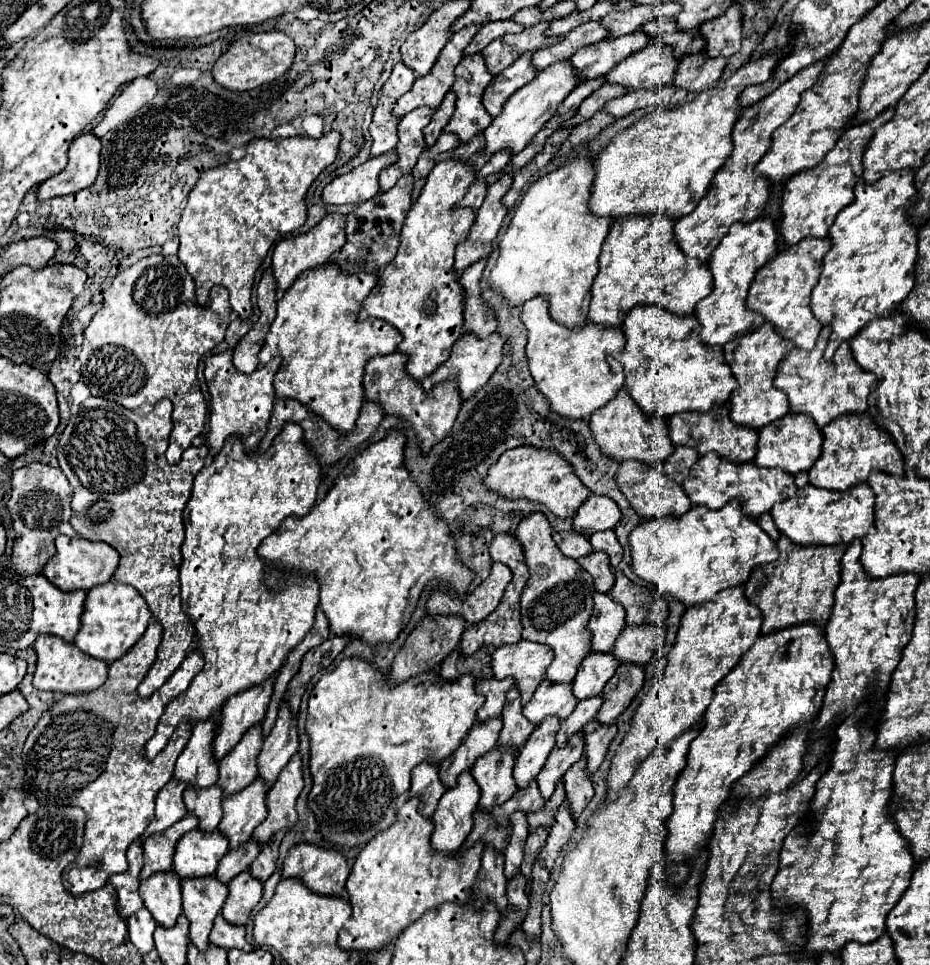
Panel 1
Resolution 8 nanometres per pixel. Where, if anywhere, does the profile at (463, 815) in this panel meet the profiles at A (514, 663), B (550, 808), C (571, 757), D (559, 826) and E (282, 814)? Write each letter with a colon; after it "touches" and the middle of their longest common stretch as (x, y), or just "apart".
A: apart
B: apart
C: apart
D: apart
E: apart

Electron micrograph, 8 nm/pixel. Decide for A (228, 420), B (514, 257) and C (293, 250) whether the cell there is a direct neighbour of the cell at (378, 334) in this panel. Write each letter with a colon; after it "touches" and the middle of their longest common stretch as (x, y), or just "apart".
A: touches (276, 372)
B: apart
C: touches (306, 270)

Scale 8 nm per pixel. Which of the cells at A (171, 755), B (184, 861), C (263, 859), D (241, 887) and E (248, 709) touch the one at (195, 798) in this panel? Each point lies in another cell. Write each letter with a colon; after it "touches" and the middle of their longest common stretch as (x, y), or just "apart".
A: apart
B: touches (206, 831)
C: apart
D: apart
E: apart

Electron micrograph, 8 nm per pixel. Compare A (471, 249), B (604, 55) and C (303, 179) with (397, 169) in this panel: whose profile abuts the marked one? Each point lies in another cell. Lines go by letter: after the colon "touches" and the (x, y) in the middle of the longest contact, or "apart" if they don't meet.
A: apart
B: apart
C: apart

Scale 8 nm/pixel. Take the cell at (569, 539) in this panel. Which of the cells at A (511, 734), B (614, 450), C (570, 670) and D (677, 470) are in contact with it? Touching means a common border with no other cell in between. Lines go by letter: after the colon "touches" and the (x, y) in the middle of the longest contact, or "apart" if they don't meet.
A: apart
B: apart
C: touches (561, 550)
D: apart

